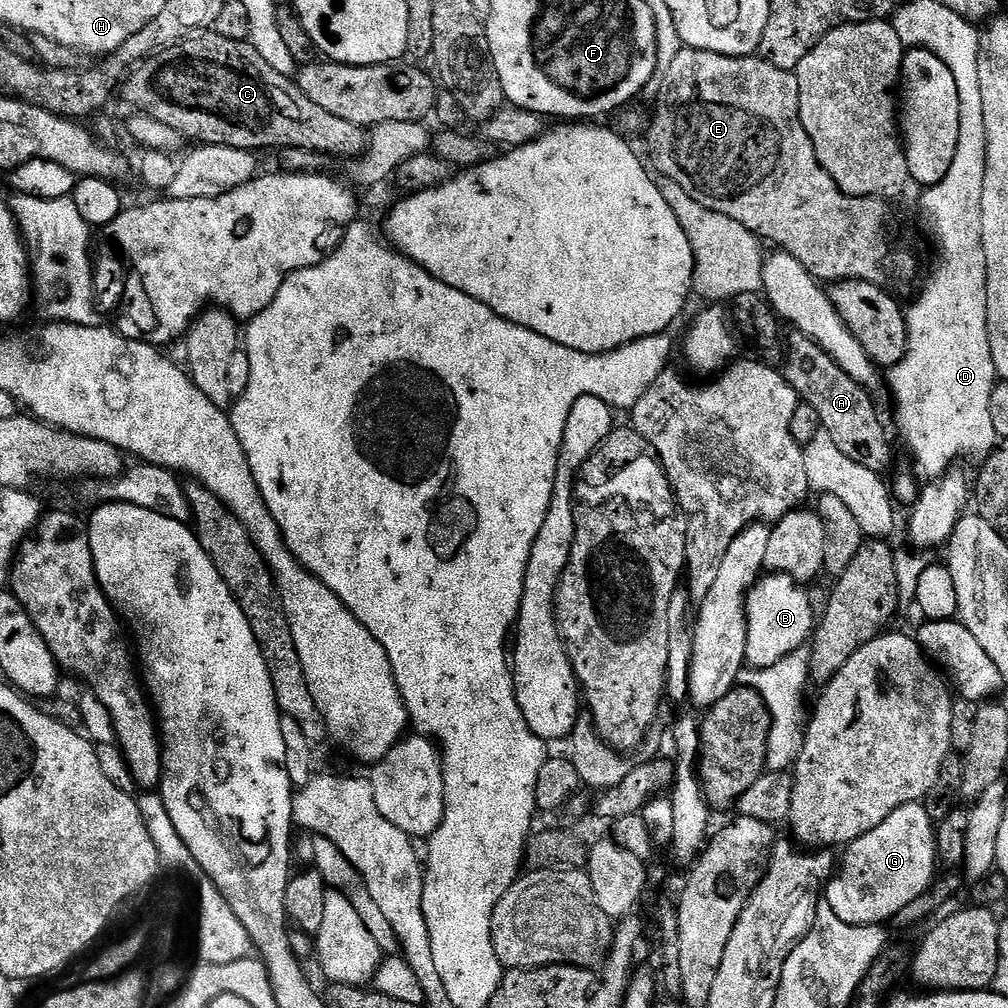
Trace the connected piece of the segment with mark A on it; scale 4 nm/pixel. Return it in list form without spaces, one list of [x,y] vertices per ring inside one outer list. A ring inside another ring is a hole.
[[[797,331],[791,335],[786,348],[786,363],[782,368],[790,387],[803,403],[814,406],[821,429],[834,438],[838,450],[842,450],[846,458],[866,466],[866,470],[887,473],[892,464],[892,444],[888,441],[888,432],[880,421],[875,402],[868,397],[871,396],[869,389],[854,382],[854,378],[850,378],[850,374],[846,374],[846,370],[842,370],[842,366],[838,366],[838,362],[834,362],[834,358],[830,358],[830,354],[826,354],[826,350],[822,350],[822,346],[815,344],[810,337]]]

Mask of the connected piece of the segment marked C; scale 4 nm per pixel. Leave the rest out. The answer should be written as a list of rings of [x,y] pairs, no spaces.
[[[215,30],[197,34],[191,40],[183,40],[181,44],[159,52],[151,60],[145,60],[127,77],[122,96],[123,92],[125,98],[136,107],[133,109],[162,122],[162,126],[170,126],[170,130],[178,130],[185,141],[197,140],[197,145],[200,146],[217,144],[254,153],[259,153],[260,148],[300,148],[324,158],[355,158],[367,149],[370,139],[369,129],[354,122],[346,122],[346,118],[329,114],[327,110],[322,110],[322,106],[314,106],[314,102],[310,102],[310,98],[302,94],[295,79],[278,74],[278,70],[269,66],[251,44],[222,38]]]

